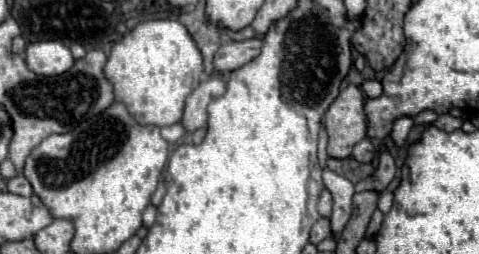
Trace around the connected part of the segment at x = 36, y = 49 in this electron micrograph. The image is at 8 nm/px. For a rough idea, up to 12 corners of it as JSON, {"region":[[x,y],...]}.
{"region":[[58,40],[26,46],[26,64],[40,76],[64,74],[74,58]]}

